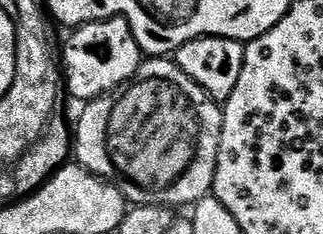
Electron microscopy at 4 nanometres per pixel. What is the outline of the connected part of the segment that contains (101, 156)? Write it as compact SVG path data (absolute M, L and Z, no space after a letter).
M143 59L142 65L139 66L138 72L134 75L133 82L116 88L114 91L98 97L97 100L89 101L83 108L86 109L83 110L82 117L78 120L78 128L76 124L72 132L73 159L91 172L92 175L98 176L102 180L106 180L108 183L114 185L114 187L119 188L122 191L122 195L126 197L131 205L165 204L167 206L179 206L178 204L187 204L187 206L193 206L199 200L203 200L205 196L211 195L214 187L214 179L216 178L216 158L220 154L222 108L219 101L213 100L199 84L191 82L188 74L184 74L184 70L180 70L180 66L174 63L173 59Z

